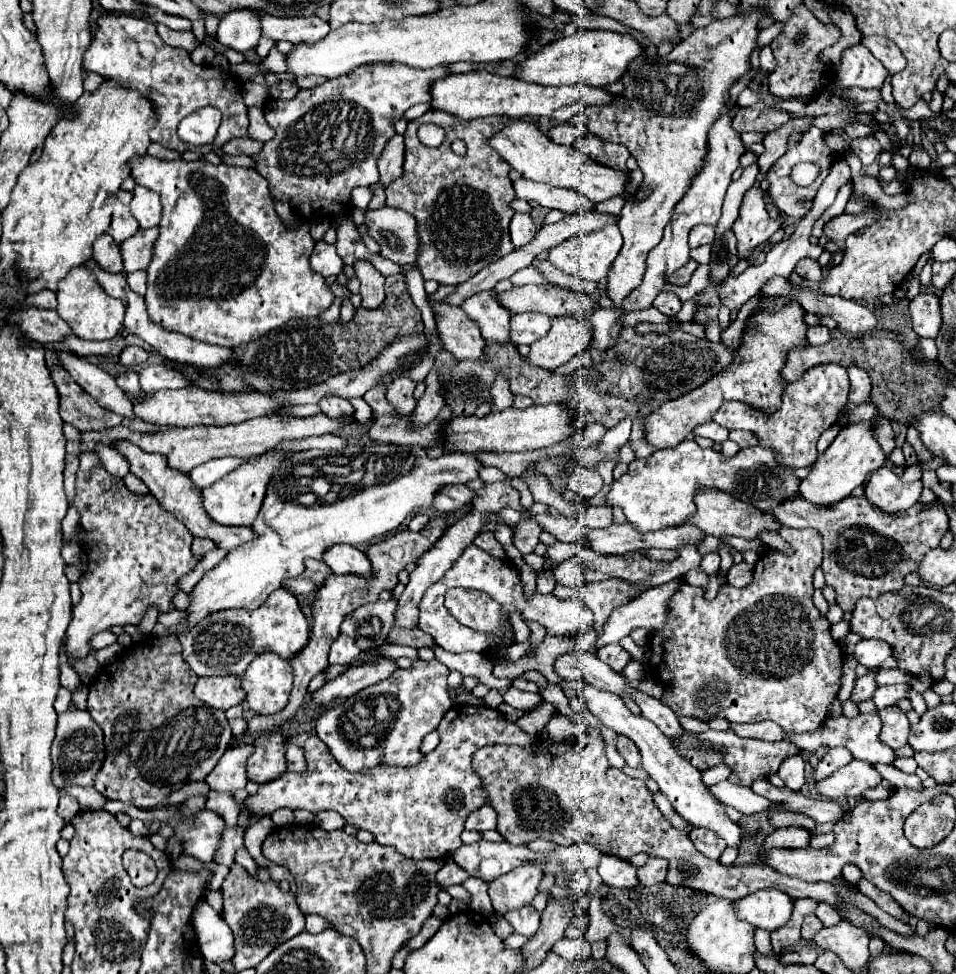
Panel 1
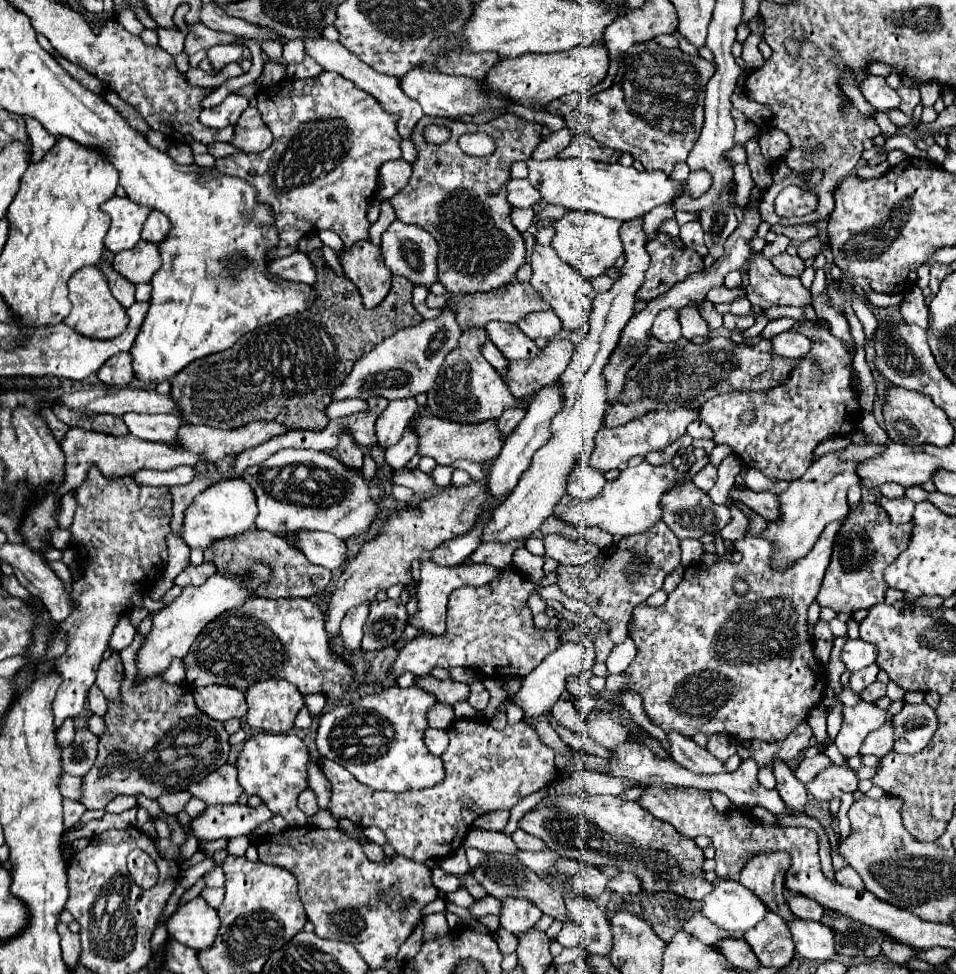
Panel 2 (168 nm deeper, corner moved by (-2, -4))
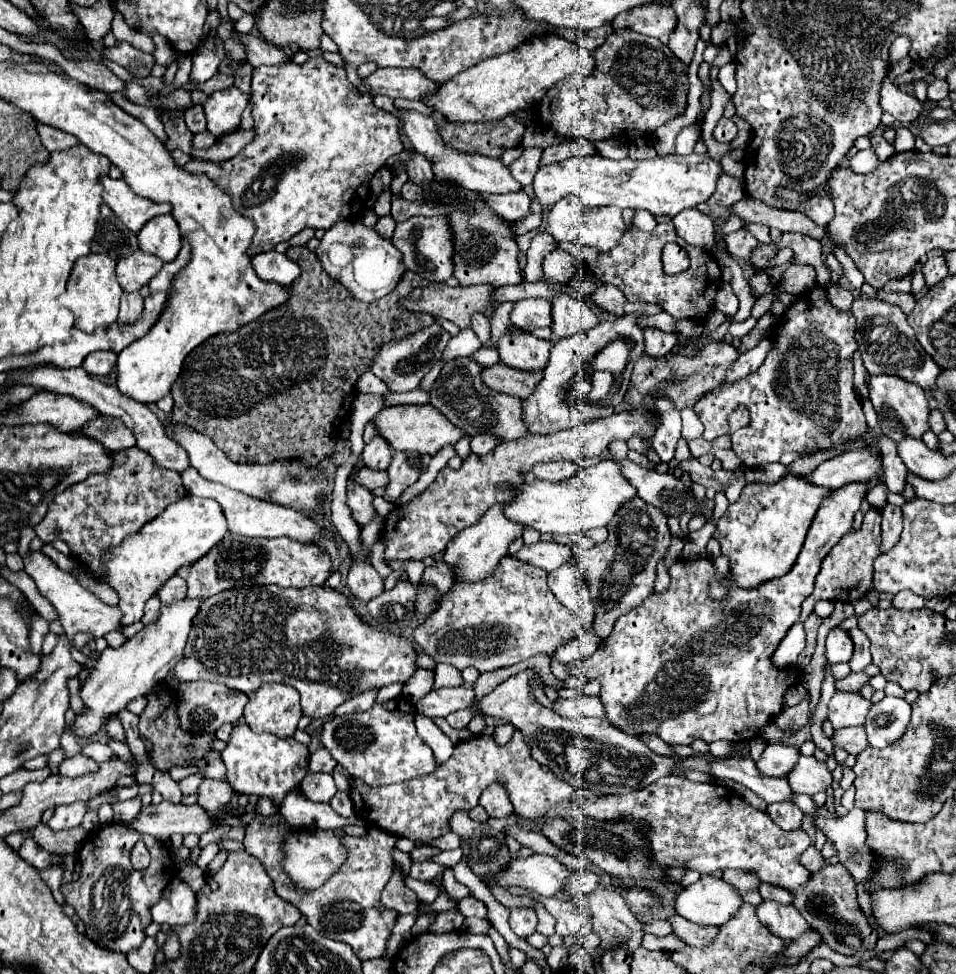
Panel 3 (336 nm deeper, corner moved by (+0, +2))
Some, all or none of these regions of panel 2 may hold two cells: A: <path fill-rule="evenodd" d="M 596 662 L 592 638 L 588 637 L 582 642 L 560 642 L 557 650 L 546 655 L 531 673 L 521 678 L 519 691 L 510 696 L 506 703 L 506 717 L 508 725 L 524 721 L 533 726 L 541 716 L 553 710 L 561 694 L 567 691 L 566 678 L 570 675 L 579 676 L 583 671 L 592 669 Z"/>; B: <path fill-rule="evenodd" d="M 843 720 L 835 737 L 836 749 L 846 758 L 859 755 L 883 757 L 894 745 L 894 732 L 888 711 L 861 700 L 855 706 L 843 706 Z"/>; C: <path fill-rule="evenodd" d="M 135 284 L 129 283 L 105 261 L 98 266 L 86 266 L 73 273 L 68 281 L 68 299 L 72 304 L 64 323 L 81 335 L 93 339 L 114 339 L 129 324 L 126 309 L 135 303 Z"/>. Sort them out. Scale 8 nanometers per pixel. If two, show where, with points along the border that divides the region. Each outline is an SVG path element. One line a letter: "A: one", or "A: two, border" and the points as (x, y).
A: two, border (510, 700), (522, 711), (522, 720)
B: two, border (887, 719), (881, 726), (870, 732), (863, 739), (859, 747), (860, 754)
C: two, border (98, 265), (108, 281), (110, 293), (125, 309)

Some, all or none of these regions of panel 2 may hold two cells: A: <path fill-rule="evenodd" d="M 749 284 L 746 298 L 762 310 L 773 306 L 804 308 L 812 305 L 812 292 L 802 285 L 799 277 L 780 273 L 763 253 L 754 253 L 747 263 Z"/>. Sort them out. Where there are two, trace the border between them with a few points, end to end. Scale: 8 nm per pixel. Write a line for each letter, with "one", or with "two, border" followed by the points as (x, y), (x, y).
A: one

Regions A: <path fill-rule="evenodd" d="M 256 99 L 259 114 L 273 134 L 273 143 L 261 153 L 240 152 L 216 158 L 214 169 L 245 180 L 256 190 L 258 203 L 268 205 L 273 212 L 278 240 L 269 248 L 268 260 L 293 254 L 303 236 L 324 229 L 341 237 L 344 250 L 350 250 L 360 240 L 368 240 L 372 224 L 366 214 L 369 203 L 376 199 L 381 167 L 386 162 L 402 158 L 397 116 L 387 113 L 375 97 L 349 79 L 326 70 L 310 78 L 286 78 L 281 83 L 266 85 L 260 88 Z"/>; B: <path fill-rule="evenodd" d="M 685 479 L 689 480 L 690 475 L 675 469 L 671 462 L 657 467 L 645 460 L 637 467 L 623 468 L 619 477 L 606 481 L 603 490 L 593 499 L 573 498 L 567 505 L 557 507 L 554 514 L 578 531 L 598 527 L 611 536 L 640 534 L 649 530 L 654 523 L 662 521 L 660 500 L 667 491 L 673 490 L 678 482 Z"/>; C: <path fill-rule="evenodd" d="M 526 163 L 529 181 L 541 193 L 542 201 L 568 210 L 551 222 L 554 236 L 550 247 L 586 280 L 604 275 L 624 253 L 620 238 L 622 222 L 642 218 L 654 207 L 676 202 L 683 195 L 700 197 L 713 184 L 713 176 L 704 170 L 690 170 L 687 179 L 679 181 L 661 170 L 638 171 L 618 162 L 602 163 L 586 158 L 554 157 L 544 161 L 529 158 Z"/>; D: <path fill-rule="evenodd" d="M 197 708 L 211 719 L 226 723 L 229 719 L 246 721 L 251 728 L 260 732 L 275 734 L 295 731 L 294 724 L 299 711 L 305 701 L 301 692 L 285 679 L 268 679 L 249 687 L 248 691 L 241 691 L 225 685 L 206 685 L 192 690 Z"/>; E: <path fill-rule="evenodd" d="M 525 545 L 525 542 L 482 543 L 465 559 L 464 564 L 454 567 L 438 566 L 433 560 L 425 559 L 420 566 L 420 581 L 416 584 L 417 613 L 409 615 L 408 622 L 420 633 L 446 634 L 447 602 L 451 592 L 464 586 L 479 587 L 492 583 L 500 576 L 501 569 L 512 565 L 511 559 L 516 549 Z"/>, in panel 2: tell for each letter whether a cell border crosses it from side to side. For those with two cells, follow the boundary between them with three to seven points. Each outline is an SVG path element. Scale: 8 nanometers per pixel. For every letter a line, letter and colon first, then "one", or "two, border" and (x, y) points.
A: one
B: one
C: two, border (568, 210), (590, 211), (622, 221)
D: two, border (244, 691), (247, 709), (243, 718)
E: two, border (464, 564), (482, 562), (500, 569)

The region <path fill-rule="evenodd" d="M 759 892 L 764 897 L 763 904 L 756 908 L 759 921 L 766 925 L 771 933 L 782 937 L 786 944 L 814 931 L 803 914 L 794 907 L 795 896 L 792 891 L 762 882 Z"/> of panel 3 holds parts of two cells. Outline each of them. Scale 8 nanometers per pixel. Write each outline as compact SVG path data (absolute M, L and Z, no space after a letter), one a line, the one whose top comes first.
M762 882L759 892L764 900L779 903L781 905L792 905L794 906L795 896L793 896L792 891L788 889L783 889L775 887L775 885L768 885L768 883Z
M763 900L763 904L758 905L756 910L758 910L759 921L766 925L771 933L782 937L786 944L798 940L798 937L804 936L807 932L814 931L803 914L792 905L786 906Z

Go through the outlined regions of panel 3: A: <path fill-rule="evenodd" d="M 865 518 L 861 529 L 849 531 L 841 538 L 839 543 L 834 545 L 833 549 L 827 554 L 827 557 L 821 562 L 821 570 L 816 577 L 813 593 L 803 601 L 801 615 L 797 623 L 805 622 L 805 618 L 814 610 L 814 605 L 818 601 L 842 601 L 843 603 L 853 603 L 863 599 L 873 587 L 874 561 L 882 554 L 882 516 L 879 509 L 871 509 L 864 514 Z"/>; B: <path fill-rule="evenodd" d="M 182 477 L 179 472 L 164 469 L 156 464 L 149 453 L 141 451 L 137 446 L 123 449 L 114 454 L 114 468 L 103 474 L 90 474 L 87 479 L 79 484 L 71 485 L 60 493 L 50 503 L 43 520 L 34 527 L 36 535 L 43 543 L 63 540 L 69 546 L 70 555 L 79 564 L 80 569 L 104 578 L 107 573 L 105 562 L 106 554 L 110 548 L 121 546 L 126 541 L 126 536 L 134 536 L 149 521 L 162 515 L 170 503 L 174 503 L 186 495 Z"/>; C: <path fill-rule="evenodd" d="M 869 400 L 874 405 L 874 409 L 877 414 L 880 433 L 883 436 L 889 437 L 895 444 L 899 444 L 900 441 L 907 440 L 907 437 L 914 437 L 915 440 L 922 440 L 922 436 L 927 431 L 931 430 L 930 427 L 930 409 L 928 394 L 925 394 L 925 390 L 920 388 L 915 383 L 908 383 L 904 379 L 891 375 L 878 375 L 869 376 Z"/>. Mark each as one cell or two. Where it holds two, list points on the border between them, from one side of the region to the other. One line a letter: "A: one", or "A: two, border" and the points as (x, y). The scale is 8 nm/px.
A: one
B: one
C: one

